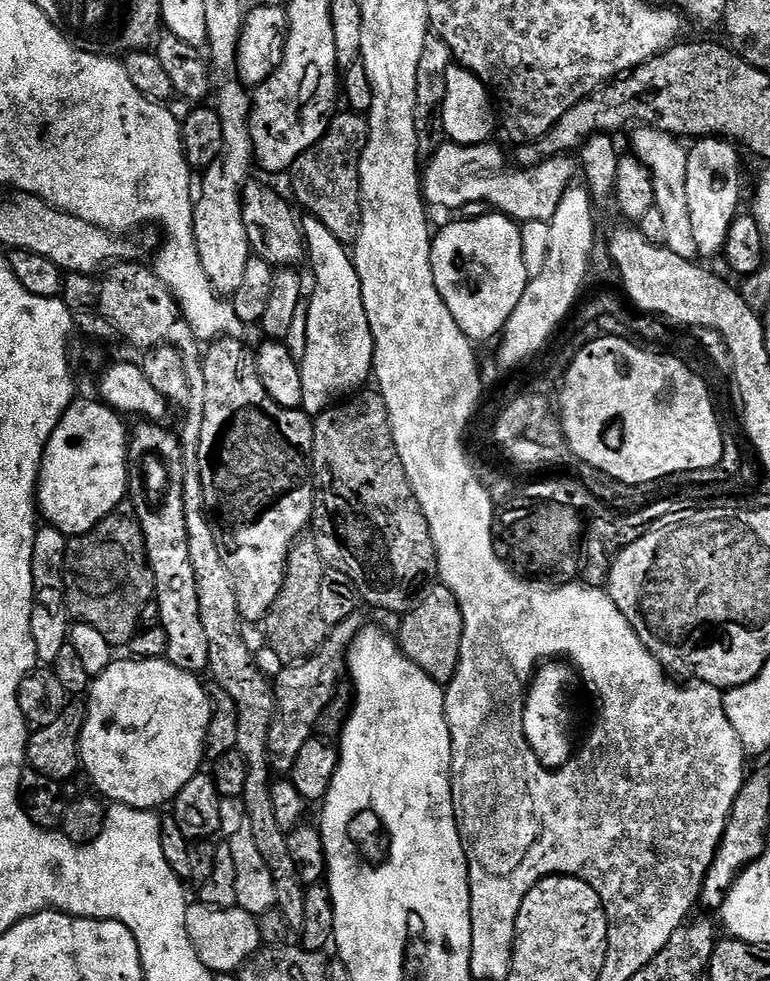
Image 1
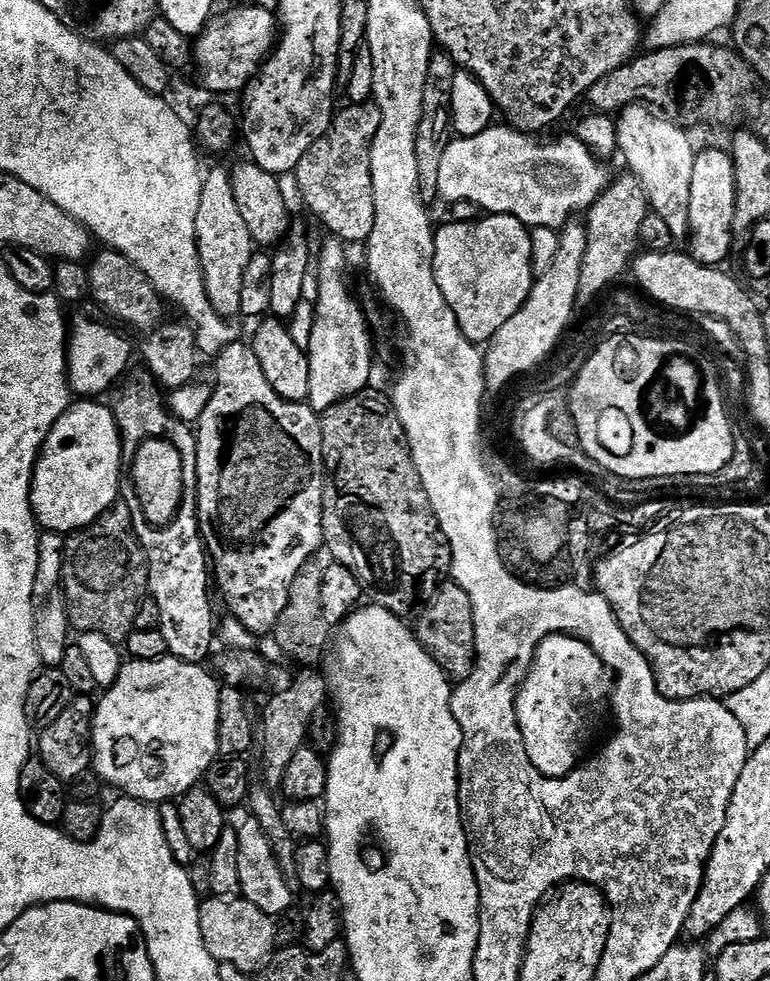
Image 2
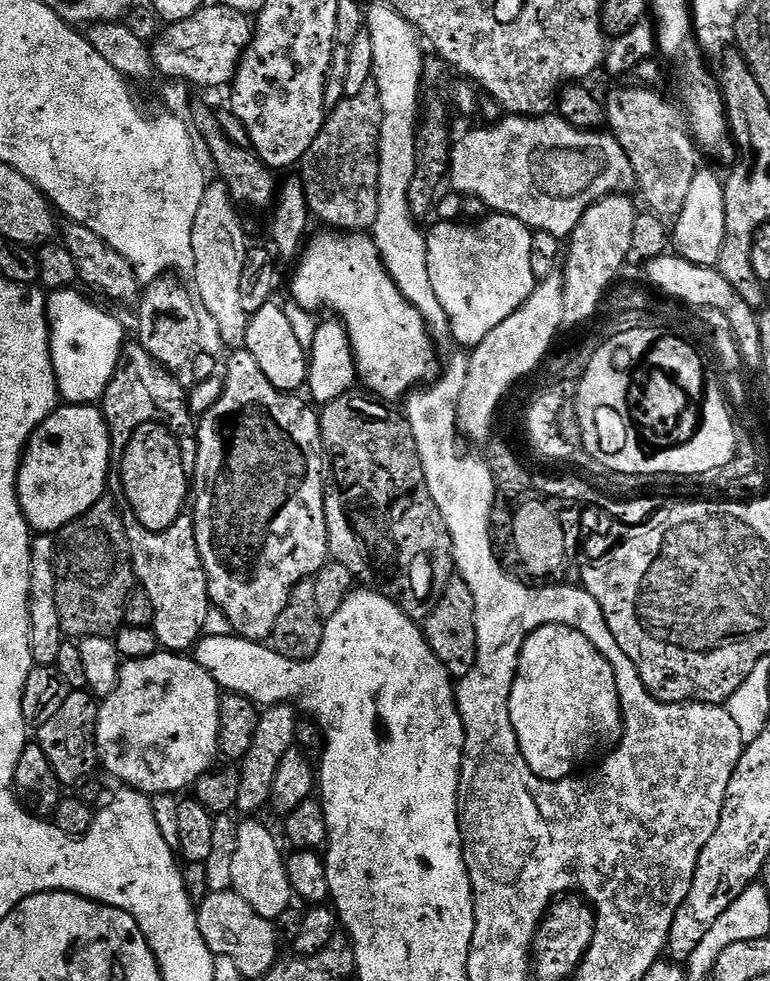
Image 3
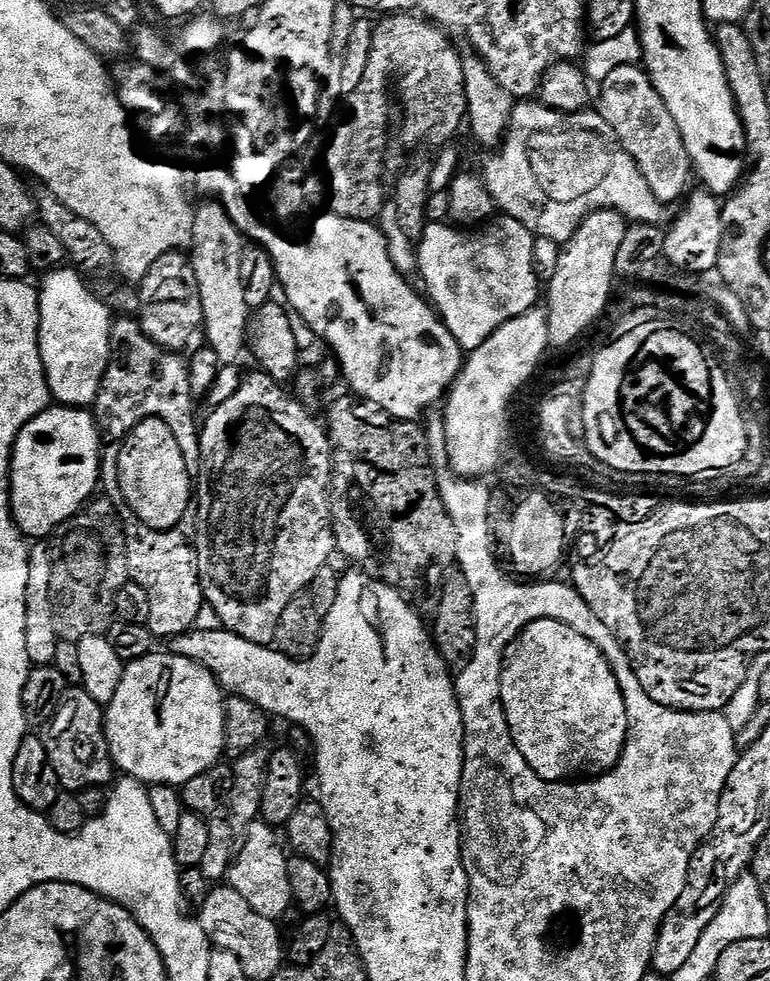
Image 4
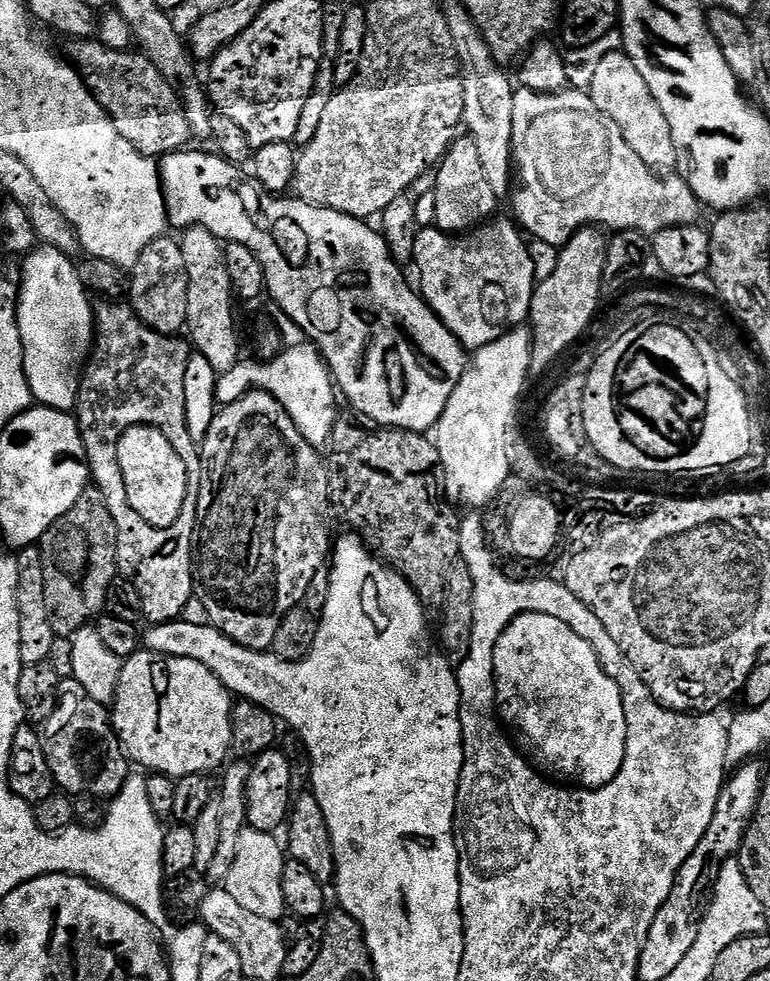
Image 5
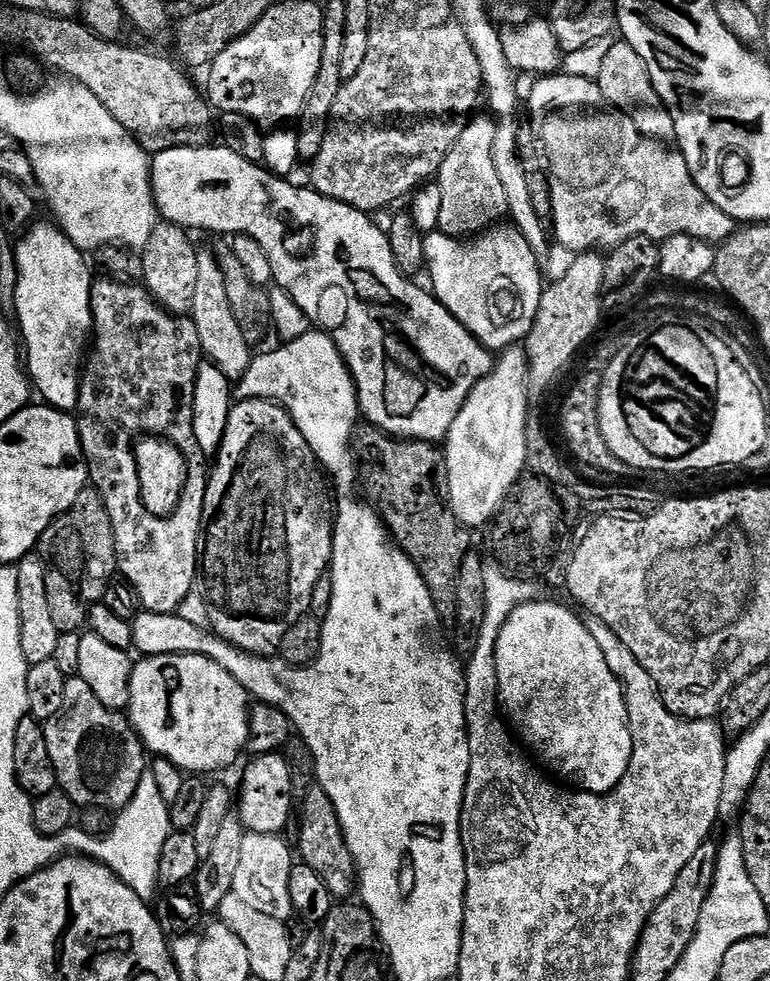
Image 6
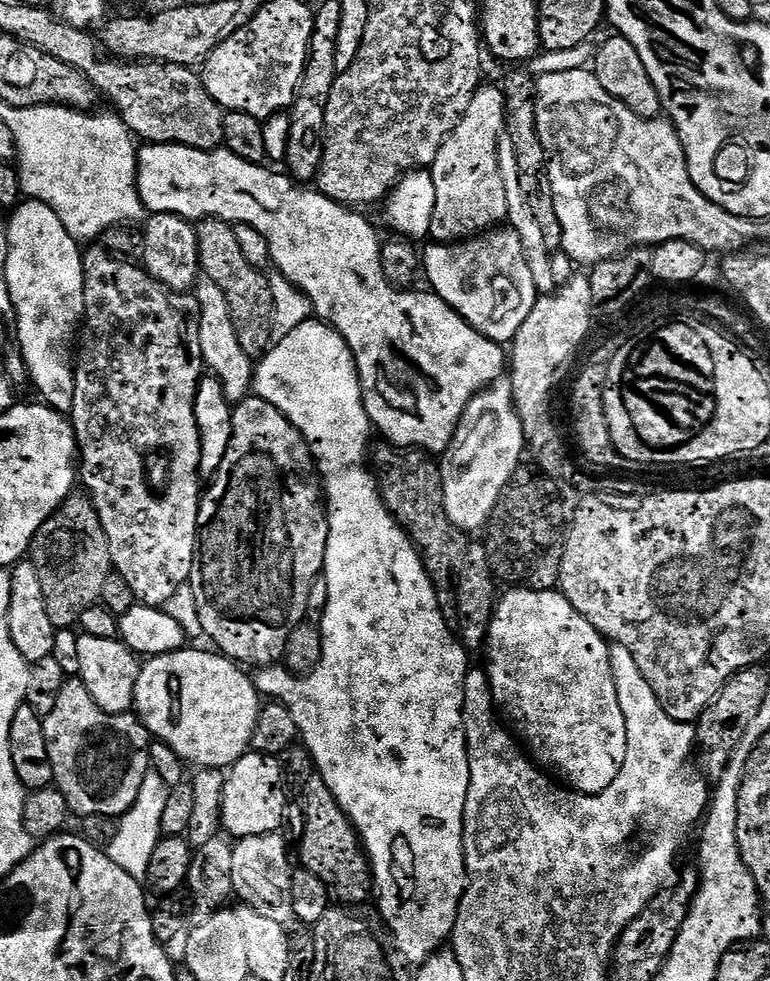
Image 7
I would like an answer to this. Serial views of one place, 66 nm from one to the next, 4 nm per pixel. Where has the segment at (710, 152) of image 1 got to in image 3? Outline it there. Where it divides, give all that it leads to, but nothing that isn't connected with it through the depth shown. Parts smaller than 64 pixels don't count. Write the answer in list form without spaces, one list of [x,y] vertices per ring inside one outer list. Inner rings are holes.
[[[701,167],[694,174],[694,182],[690,182],[690,190],[686,193],[686,202],[682,202],[679,216],[675,217],[674,231],[670,236],[675,255],[694,266],[716,268],[722,254],[723,240],[726,238],[724,183],[710,169]]]

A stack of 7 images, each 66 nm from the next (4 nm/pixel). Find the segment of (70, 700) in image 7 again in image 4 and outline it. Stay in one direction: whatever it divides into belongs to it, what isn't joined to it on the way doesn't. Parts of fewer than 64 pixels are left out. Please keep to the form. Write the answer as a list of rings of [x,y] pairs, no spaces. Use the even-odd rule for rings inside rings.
[[[72,690],[65,695],[64,703],[47,725],[48,736],[43,737],[44,748],[61,789],[76,794],[86,788],[103,788],[113,783],[114,765],[104,733],[105,715],[105,709],[94,698],[90,698],[88,692]]]

